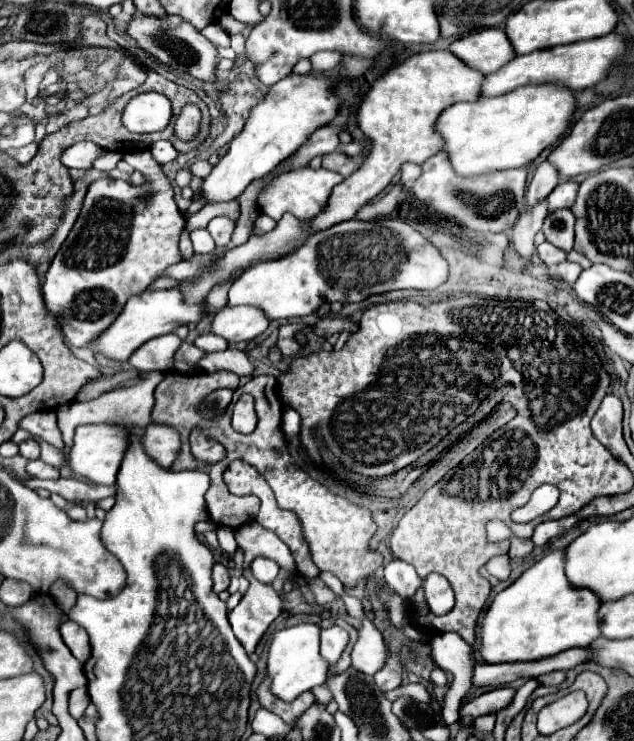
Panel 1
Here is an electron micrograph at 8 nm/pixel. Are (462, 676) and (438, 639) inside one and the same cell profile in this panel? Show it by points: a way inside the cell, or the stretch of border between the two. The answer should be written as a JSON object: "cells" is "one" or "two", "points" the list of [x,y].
{"cells":"one","points":[[447,658]]}

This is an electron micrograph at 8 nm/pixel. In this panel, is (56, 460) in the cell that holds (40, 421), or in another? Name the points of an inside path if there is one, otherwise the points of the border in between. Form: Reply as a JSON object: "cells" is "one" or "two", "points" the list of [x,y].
{"cells":"two","points":[[36,437],[39,437],[41,438],[41,440],[45,440],[45,442],[48,442],[49,444],[52,444],[53,446],[62,449]]}

